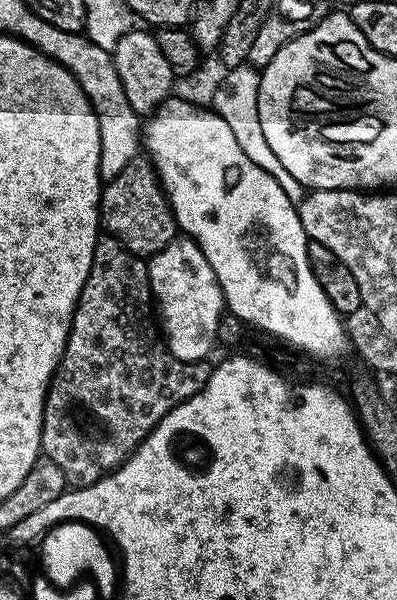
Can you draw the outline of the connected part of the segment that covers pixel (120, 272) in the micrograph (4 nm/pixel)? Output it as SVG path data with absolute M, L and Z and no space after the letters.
M98 236L91 271L77 300L69 338L65 340L61 362L49 380L43 407L41 453L58 465L70 486L85 489L120 467L173 408L193 397L207 383L211 372L208 364L175 359L165 346L150 309L154 301L146 258L136 257L113 237Z

